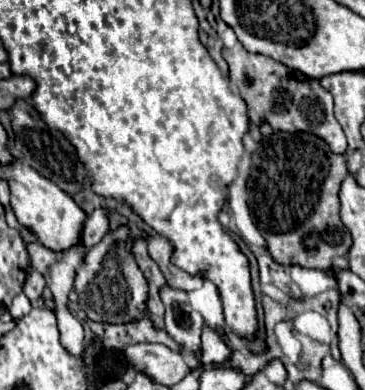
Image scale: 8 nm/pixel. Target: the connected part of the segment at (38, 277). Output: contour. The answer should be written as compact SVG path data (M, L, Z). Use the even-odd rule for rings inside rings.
M31 270L31 272L27 274L27 282L25 282L23 292L27 294L29 300L37 300L37 298L41 298L45 286L47 286L47 282L45 282L43 274L37 272L37 270Z

